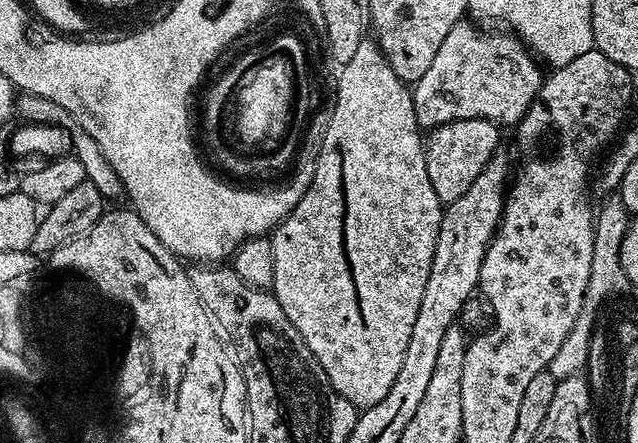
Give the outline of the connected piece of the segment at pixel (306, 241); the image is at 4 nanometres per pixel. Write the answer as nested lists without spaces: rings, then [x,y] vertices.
[[[365,40],[358,44],[356,55],[345,66],[339,67],[338,73],[340,79],[336,82],[336,103],[331,103],[330,106],[330,128],[326,128],[326,140],[322,140],[322,152],[318,152],[314,180],[310,180],[310,188],[306,188],[302,200],[296,202],[296,207],[270,234],[274,252],[274,280],[270,290],[276,295],[278,304],[282,304],[282,312],[290,316],[290,324],[298,328],[306,348],[310,348],[318,364],[322,364],[322,372],[326,372],[334,392],[350,400],[352,406],[365,410],[386,397],[386,392],[390,392],[398,371],[402,368],[406,343],[410,341],[410,331],[414,328],[414,319],[422,304],[422,292],[426,292],[426,280],[430,280],[430,264],[434,264],[434,248],[438,244],[444,206],[438,192],[434,192],[434,184],[430,184],[430,172],[426,172],[422,128],[414,112],[413,91],[396,75],[394,68],[390,68],[379,44],[375,40]]]

